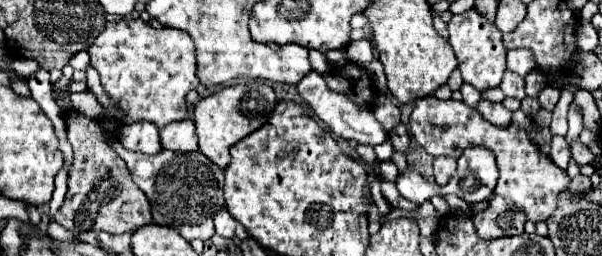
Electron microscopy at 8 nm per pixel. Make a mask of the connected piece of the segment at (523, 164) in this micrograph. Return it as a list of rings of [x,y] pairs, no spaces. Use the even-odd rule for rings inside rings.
[[[434,96],[418,98],[410,114],[410,128],[418,144],[434,158],[448,156],[458,160],[466,146],[484,146],[492,150],[500,172],[494,194],[510,198],[518,208],[526,212],[526,218],[532,222],[546,220],[556,210],[558,196],[570,186],[572,178],[568,176],[568,172],[560,170],[550,158],[542,156],[520,126],[516,124],[510,124],[508,128],[492,126],[480,116],[476,108],[470,108],[464,102],[438,100]]]

